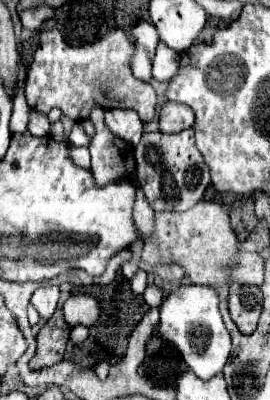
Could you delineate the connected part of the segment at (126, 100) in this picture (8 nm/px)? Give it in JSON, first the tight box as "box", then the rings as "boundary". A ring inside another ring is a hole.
{"box":[26,28,156,122],"boundary":[[[120,28],[82,46],[70,46],[58,30],[42,30],[40,46],[26,76],[26,102],[42,114],[60,108],[72,120],[86,120],[94,104],[102,108],[130,108],[142,122],[150,122],[156,112],[156,92],[150,84],[132,76],[132,54],[132,42]]]}

